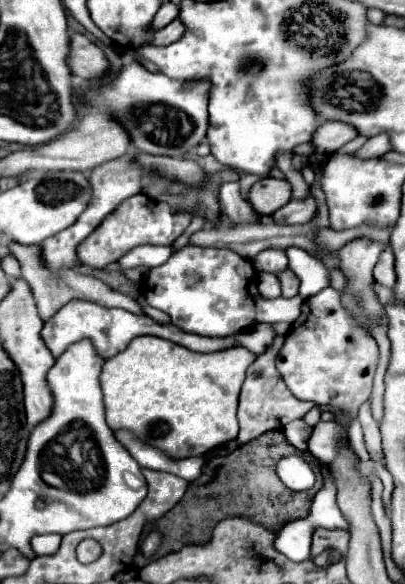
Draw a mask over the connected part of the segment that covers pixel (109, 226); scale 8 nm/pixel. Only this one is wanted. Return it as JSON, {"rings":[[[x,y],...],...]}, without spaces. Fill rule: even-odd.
{"rings":[[[136,194],[127,198],[117,210],[113,210],[101,226],[77,248],[79,260],[91,268],[105,268],[111,262],[117,262],[123,254],[131,248],[141,244],[155,244],[155,246],[169,246],[173,244],[189,226],[191,214],[185,210],[173,210],[165,202],[155,202],[145,194]]]}

